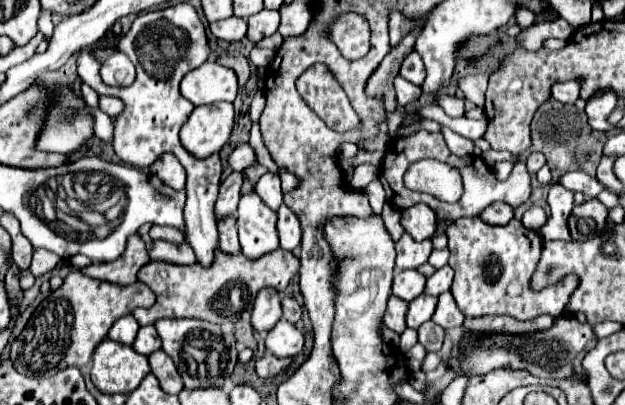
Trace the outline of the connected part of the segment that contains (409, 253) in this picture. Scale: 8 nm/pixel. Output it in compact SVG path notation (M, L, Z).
M403 233L403 237L395 245L397 245L397 267L401 269L417 269L419 265L427 263L433 251L431 239L417 243L407 233Z

